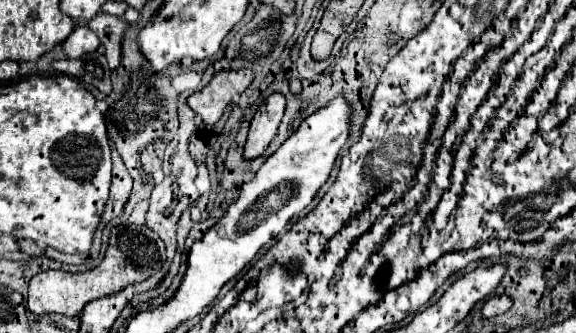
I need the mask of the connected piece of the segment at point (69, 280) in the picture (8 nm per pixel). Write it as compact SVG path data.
M114 226L110 230L108 250L104 260L86 272L70 274L64 270L46 270L36 274L30 280L28 290L28 310L32 314L64 314L64 316L80 316L82 308L102 296L114 294L124 290L128 284L136 284L146 280L148 276L156 274L166 260L164 242L156 232L152 232L146 226Z

